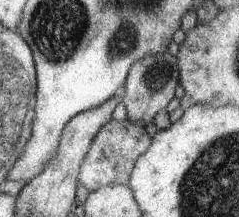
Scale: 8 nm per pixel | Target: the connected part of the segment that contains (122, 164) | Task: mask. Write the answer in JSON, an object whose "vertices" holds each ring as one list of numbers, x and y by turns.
{"vertices":[[129,119,111,120,95,137,90,153,83,161,79,181,90,192,106,185,128,185,135,164,150,150,152,143,153,138,147,133,145,125,135,125]]}

